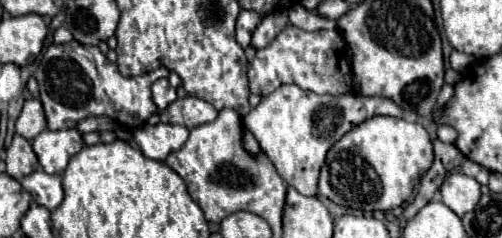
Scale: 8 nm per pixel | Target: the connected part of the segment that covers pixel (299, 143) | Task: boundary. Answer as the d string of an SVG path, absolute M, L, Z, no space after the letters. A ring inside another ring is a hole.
M282 85L268 97L262 97L258 107L244 117L244 127L254 133L278 175L298 193L314 197L318 193L318 175L328 149L356 125L376 115L400 117L402 109L396 103L390 103L390 99L366 99L364 95L354 93L342 97L316 95L312 91L302 91L298 85Z

